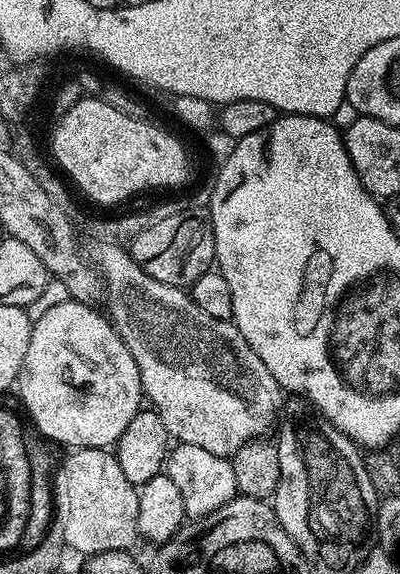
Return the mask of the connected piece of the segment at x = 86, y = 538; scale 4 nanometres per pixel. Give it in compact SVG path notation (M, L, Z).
M82 447L69 453L65 460L60 460L59 466L55 471L55 478L53 479L53 493L55 496L55 527L56 530L61 530L61 539L73 551L78 551L81 557L88 557L90 555L98 555L104 551L124 551L132 548L133 542L138 542L139 536L137 533L137 522L139 521L139 497L137 492L139 490L138 484L127 481L127 476L124 475L123 469L119 469L119 461L116 454L110 453L108 450L100 447Z

